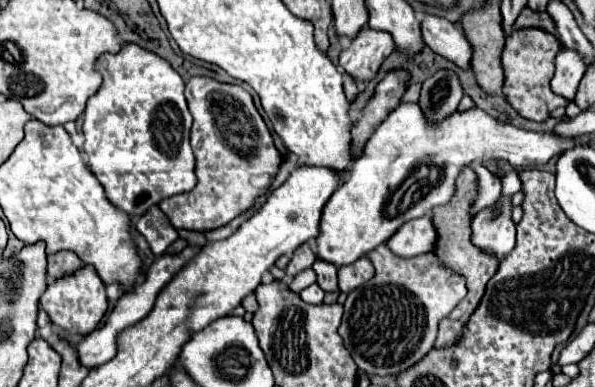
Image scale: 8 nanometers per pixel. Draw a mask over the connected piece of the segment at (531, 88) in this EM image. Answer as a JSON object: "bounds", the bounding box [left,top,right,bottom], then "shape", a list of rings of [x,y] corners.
{"bounds":[502,29,568,121],"shape":[[[524,29],[524,35],[516,35],[522,31],[514,31],[512,37],[506,39],[506,47],[502,53],[504,65],[504,87],[502,95],[524,119],[528,121],[546,121],[550,111],[556,107],[566,107],[568,101],[554,95],[550,89],[550,79],[554,77],[554,57],[560,51],[560,43],[554,35],[536,29]]]}

